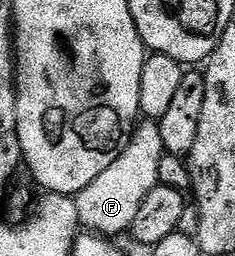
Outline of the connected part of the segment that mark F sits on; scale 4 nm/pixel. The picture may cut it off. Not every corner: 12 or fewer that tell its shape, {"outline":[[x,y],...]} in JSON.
{"outline":[[159,121],[75,194],[81,227],[127,235],[160,185]]}

